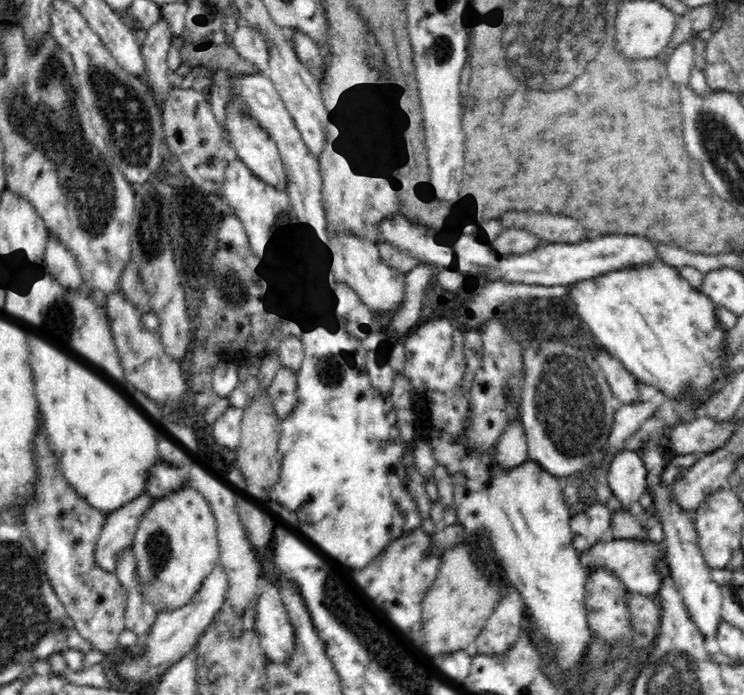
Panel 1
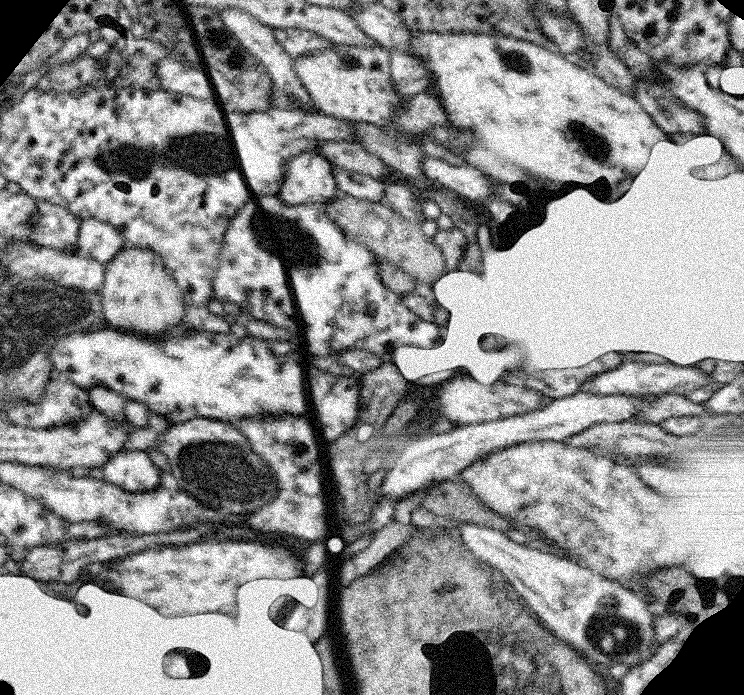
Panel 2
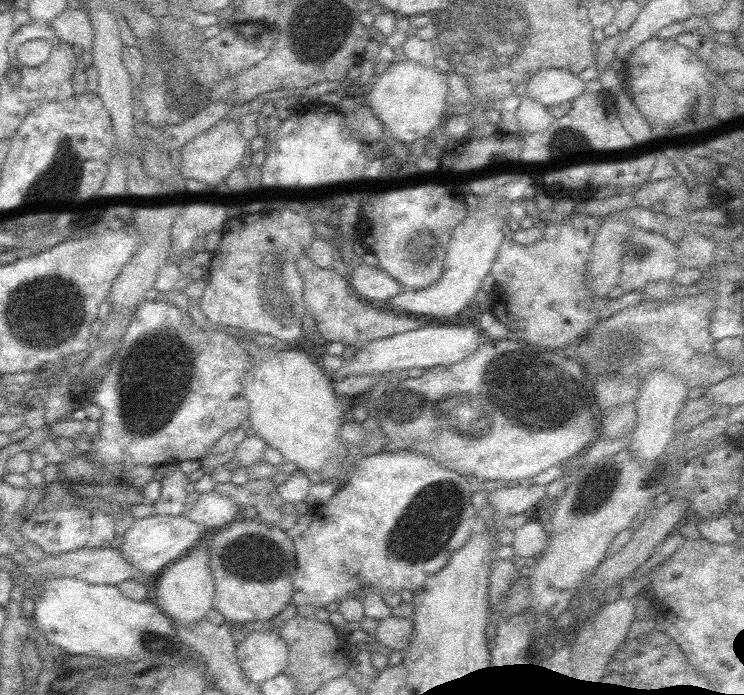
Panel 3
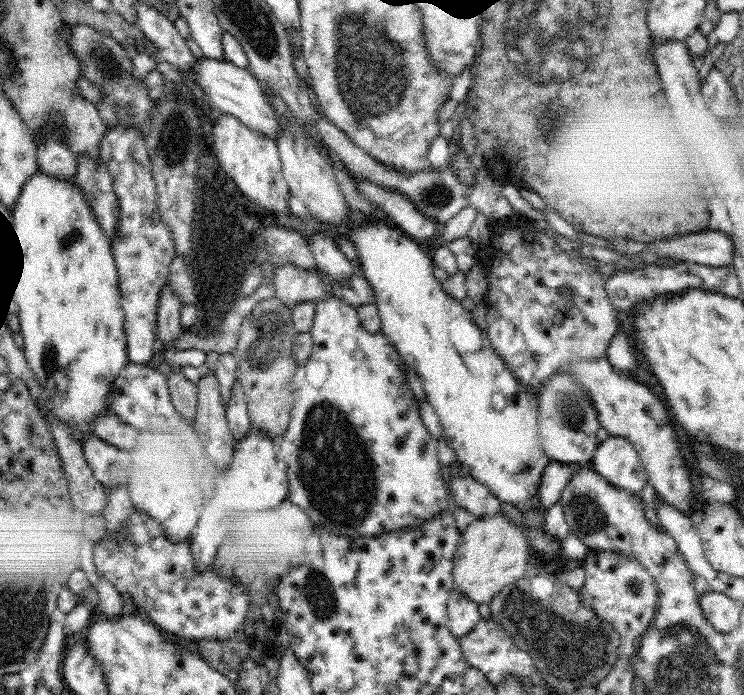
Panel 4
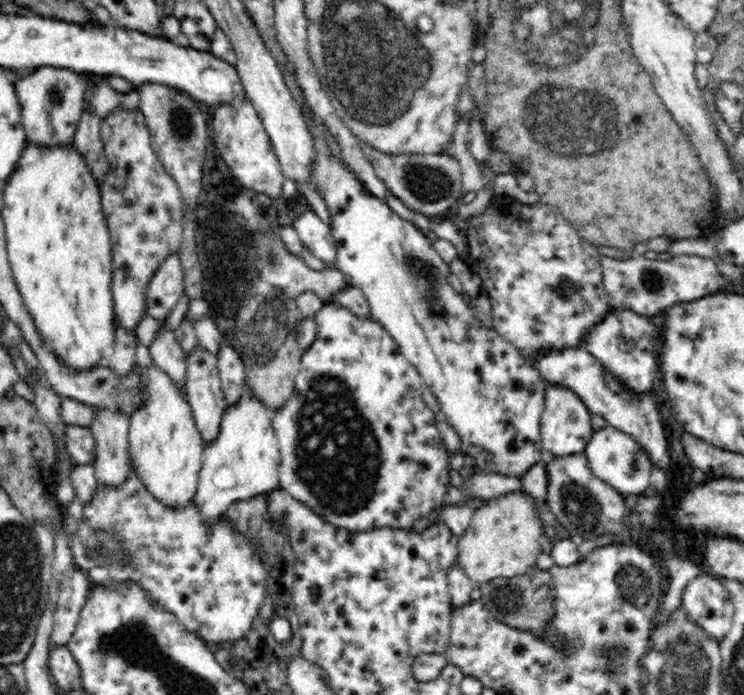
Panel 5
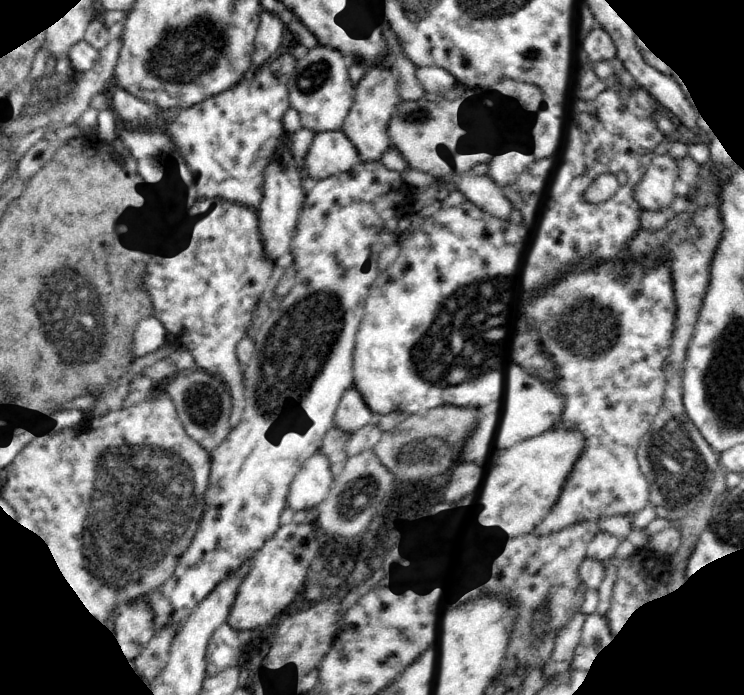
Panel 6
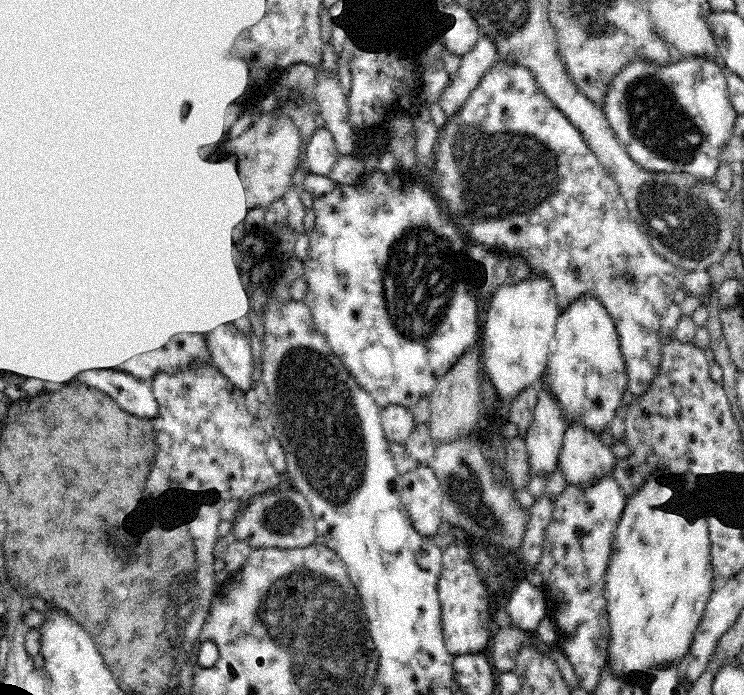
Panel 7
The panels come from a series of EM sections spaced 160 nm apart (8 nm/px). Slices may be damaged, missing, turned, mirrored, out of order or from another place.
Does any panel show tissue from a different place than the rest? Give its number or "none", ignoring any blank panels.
3

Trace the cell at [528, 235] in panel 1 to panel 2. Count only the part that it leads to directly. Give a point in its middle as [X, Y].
[382, 390]

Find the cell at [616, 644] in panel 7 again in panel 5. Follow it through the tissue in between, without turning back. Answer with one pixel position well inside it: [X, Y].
[57, 240]

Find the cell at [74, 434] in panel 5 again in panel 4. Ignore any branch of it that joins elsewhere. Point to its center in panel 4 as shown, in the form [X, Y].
[111, 466]

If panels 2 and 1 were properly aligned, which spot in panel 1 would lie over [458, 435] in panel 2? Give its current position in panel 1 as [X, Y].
[375, 224]

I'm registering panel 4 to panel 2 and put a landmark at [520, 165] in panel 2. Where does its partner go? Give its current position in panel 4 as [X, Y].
[131, 335]

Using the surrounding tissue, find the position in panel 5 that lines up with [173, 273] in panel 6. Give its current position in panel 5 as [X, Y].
[551, 224]

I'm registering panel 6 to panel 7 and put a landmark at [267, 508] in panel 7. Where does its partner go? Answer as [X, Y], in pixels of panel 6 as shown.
[189, 386]

